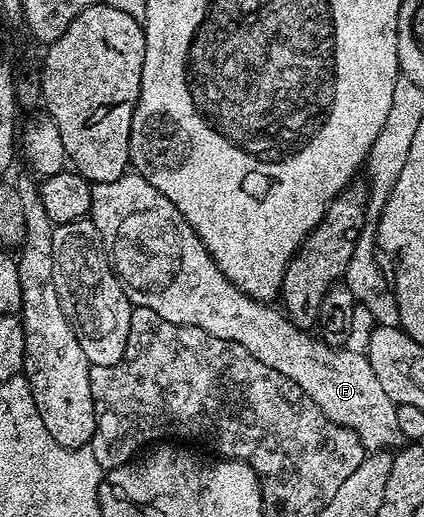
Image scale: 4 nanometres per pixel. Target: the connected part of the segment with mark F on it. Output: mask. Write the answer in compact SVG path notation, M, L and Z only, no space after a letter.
M127 172L119 176L119 180L96 183L91 192L88 217L100 232L101 245L113 267L113 273L121 281L123 292L134 306L151 308L151 312L163 316L163 320L171 320L171 324L203 328L203 332L219 336L219 340L243 344L243 348L247 348L255 360L260 360L262 364L267 364L267 368L275 368L275 372L283 372L283 376L295 380L295 384L299 384L299 388L303 388L303 392L307 392L307 396L319 404L327 420L335 420L335 424L343 428L351 428L351 432L355 432L355 436L359 436L365 445L366 451L392 451L406 445L403 432L399 432L398 405L379 384L364 353L360 349L327 345L320 337L300 330L278 307L277 311L273 304L261 302L235 288L235 284L223 276L210 256L209 249L199 240L191 224L187 224L179 208L175 208L175 204L171 204L171 200L167 200L167 196L163 196L163 192L159 192L159 188L155 188L155 184L151 184L143 175Z

